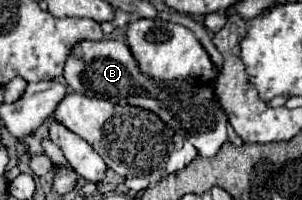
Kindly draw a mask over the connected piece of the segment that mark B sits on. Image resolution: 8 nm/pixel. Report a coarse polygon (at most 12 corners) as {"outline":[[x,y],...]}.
{"outline":[[122,41],[80,43],[64,65],[76,93],[152,111],[200,157],[228,141],[210,87],[146,77]]}

